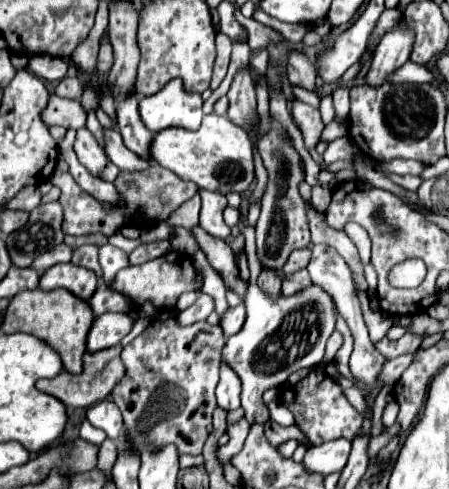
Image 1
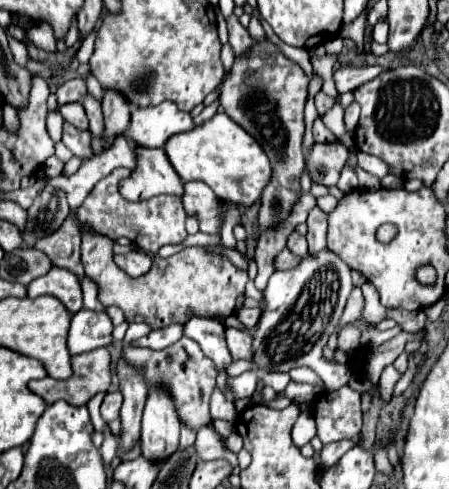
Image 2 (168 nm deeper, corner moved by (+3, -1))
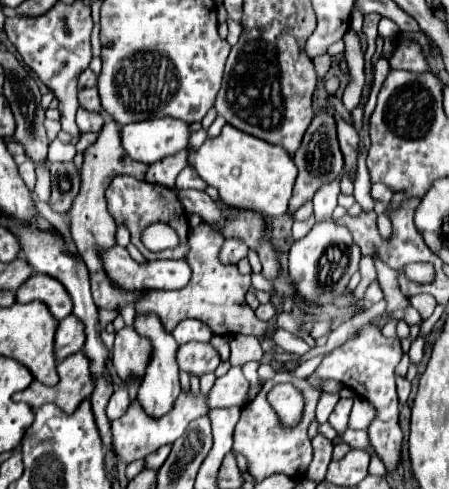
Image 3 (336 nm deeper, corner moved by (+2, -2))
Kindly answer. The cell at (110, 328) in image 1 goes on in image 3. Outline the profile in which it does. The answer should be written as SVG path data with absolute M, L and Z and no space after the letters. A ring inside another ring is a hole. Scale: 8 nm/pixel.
M68 315L66 319L62 319L58 323L58 331L56 331L56 339L54 339L54 353L56 359L62 361L78 351L84 349L84 341L86 339L86 331L82 331L82 323L78 323L78 319L74 319L74 315Z

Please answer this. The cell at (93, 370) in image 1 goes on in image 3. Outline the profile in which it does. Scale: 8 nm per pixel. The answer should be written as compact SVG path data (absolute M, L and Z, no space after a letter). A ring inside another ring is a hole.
M82 351L66 357L58 363L58 375L60 375L58 385L46 387L44 383L32 381L30 387L14 395L14 401L24 401L34 409L46 403L54 403L62 411L72 413L82 403L82 399L88 399L94 391L90 359L86 359Z

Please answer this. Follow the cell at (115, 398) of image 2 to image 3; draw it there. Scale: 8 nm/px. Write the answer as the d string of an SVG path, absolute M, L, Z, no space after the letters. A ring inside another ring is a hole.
M124 387L116 389L106 405L106 413L108 413L108 419L118 419L122 417L126 411L128 411L128 405L130 405L130 399L128 399L128 391Z

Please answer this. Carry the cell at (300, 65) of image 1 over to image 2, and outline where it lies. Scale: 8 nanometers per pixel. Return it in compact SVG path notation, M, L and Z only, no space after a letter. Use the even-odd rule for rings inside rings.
M323 92L316 94L314 100L317 112L319 112L321 116L323 116L325 112L329 112L329 110L331 110L331 106L336 103L332 97L328 96L327 94L323 94Z

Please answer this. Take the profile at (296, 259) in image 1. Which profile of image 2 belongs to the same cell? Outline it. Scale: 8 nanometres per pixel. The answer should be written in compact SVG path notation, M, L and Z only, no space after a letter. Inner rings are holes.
M295 230L295 232L289 236L289 240L287 240L287 248L289 248L293 254L297 254L297 256L305 256L305 254L307 254L307 240L305 240L305 236Z

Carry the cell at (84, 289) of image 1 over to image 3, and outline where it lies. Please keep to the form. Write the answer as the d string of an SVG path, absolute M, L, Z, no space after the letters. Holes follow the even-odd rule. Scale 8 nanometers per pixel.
M34 273L18 291L16 301L18 303L30 303L30 301L44 301L50 309L50 313L60 321L70 315L70 295L66 295L66 287L58 283L58 279L50 275Z

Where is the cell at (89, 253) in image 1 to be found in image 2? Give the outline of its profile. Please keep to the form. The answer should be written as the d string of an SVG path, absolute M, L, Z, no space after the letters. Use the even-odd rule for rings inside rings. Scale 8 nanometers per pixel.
M87 278L85 280L85 286L83 288L83 308L89 308L89 310L97 310L97 312L105 312L105 306L101 306L95 298L95 286L93 282Z

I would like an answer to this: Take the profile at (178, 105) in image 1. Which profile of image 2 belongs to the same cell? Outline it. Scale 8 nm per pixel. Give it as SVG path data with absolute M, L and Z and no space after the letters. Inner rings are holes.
M163 102L155 108L137 108L131 112L131 126L125 138L141 148L163 148L171 136L193 128L189 112L181 112L173 102Z

